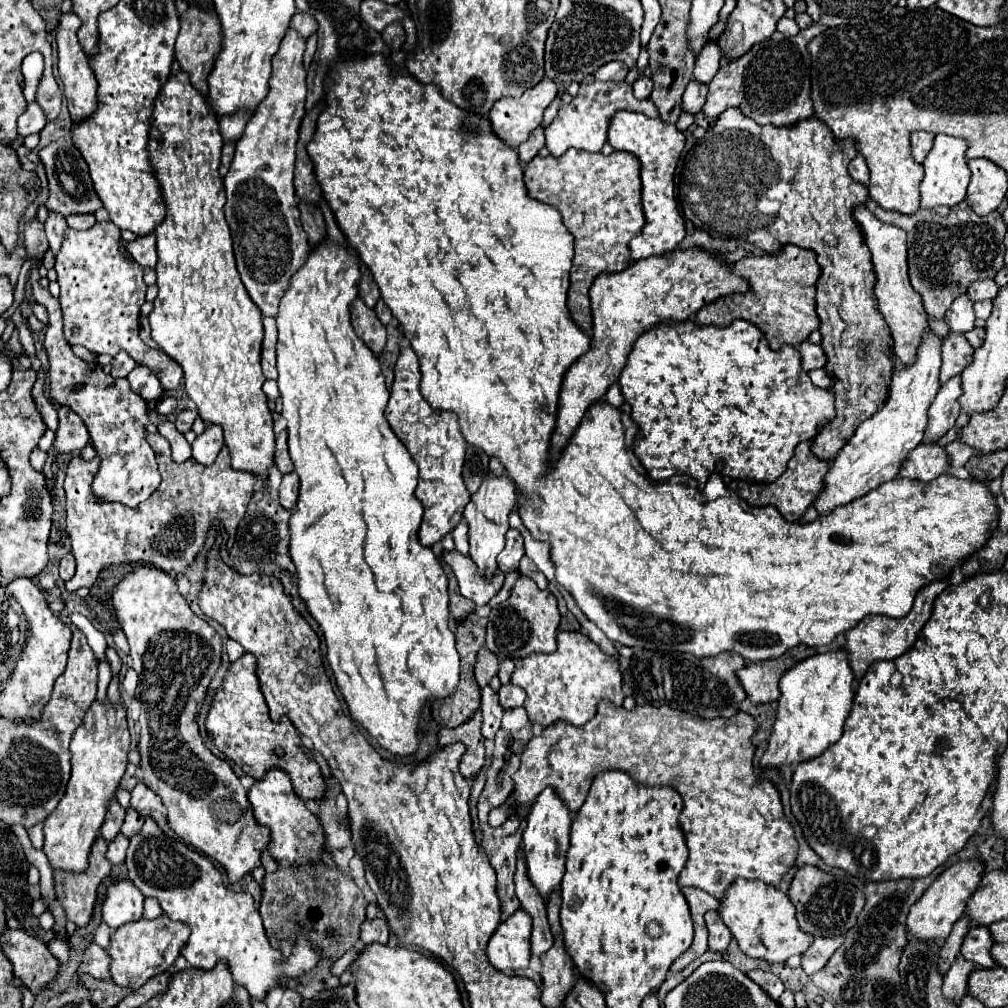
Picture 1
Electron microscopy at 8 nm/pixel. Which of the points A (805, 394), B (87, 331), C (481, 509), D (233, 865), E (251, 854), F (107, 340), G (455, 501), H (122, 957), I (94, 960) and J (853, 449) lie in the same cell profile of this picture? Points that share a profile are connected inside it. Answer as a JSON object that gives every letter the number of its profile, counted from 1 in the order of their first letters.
{"A":1,"B":2,"C":3,"D":4,"E":4,"F":2,"G":5,"H":6,"I":7,"J":8}

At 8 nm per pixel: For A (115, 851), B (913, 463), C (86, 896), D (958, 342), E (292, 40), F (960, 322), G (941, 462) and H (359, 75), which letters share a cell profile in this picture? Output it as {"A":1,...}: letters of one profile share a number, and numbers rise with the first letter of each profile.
{"A":1,"B":2,"C":3,"D":4,"E":5,"F":6,"G":2,"H":7}

